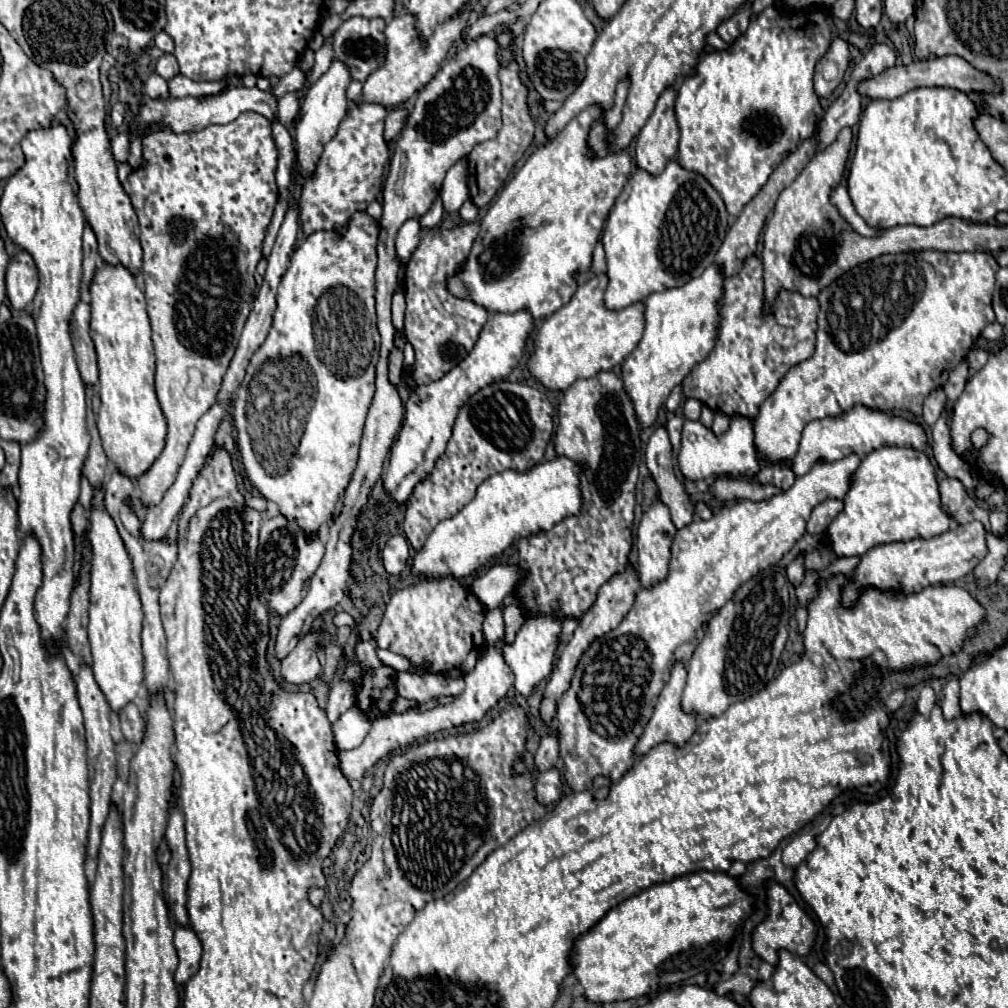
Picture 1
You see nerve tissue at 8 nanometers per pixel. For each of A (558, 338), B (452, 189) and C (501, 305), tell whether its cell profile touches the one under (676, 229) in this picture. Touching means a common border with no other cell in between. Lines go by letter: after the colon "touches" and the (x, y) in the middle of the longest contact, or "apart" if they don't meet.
A: touches (604, 295)
B: apart
C: touches (614, 203)

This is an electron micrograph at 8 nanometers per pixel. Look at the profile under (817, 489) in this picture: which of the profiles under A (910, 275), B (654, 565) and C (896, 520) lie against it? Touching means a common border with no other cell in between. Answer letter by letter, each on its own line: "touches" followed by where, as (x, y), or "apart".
A: touches (790, 485)
B: touches (668, 563)
C: touches (851, 478)

